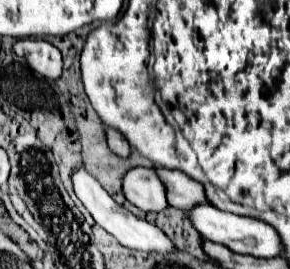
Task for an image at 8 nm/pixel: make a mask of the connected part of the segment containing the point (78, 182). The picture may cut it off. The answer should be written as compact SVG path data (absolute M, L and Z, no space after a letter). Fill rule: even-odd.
M77 167L71 175L73 181L73 189L75 195L79 197L79 201L85 205L85 209L91 213L91 217L95 219L95 223L99 227L103 227L107 233L111 233L121 245L129 247L129 249L137 249L137 251L173 251L173 243L169 241L169 237L165 237L165 233L161 233L161 229L157 229L155 225L149 225L149 221L135 217L131 211L127 211L125 207L117 205L111 195L89 175L89 171L85 167Z

